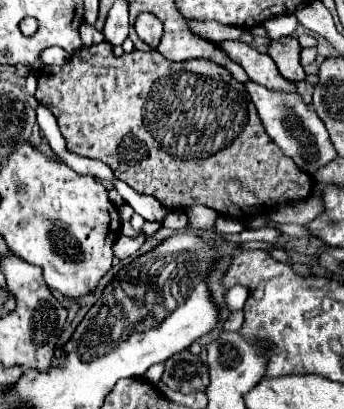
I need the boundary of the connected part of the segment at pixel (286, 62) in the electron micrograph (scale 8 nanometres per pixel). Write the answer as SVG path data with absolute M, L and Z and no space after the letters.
M291 36L272 40L267 50L267 54L277 64L283 77L302 80L305 78L305 72L299 64L299 52L301 52L301 46L297 38L291 38Z

